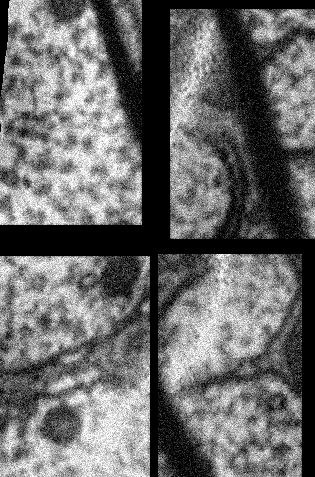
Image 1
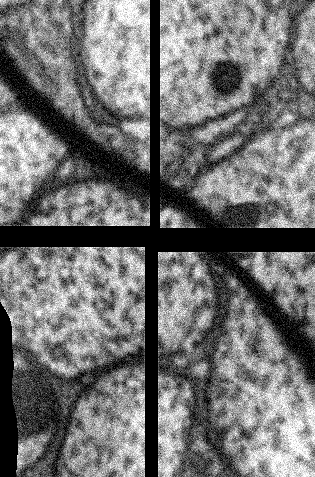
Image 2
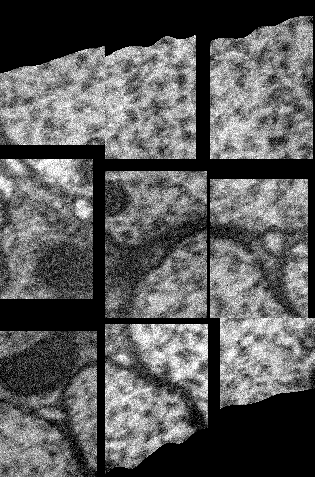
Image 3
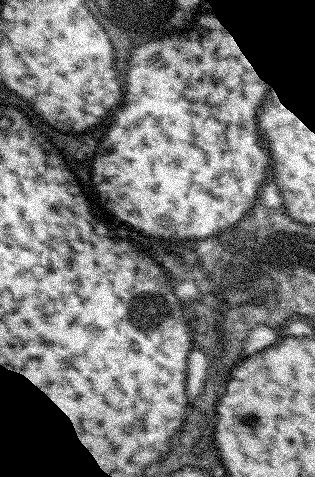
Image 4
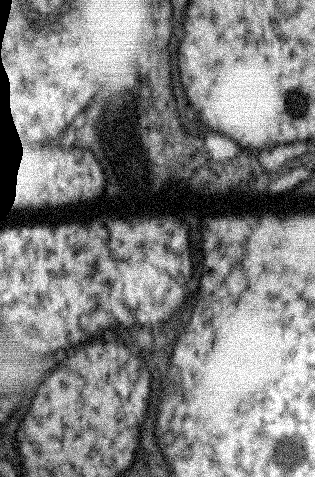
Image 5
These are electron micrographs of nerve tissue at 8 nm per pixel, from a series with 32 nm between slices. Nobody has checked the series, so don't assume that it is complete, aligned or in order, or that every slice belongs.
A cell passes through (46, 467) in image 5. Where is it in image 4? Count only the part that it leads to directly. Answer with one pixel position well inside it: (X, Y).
(51, 52)

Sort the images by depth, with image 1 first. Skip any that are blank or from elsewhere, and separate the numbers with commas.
1, 3, 2, 5, 4

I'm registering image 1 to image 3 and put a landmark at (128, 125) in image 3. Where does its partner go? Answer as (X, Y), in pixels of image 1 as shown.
(54, 195)

